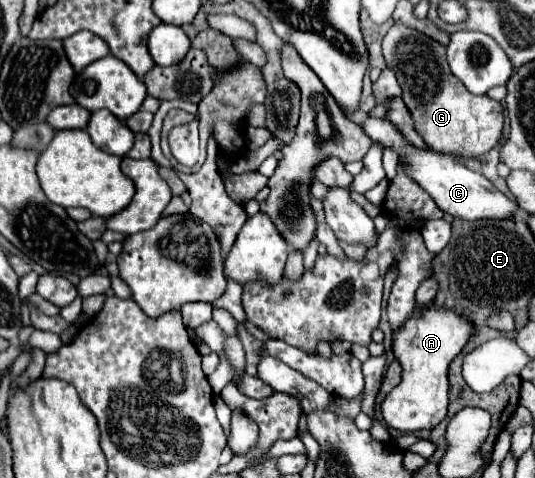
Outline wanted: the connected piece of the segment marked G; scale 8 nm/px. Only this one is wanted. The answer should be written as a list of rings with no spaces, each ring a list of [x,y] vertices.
[[[395,21],[383,39],[383,57],[397,75],[403,89],[403,101],[411,109],[417,133],[433,151],[455,153],[459,157],[481,157],[493,149],[503,131],[503,107],[487,95],[473,95],[449,71],[445,47],[431,37]]]

